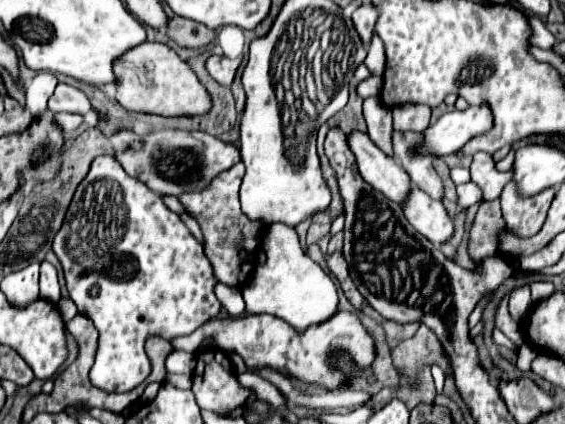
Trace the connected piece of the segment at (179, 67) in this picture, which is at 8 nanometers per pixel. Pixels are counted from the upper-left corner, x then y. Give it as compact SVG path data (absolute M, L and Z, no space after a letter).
M144 41L128 49L114 61L114 77L116 77L114 81L116 101L128 111L154 113L164 117L178 115L194 117L210 109L210 95L198 81L196 73L164 43Z

